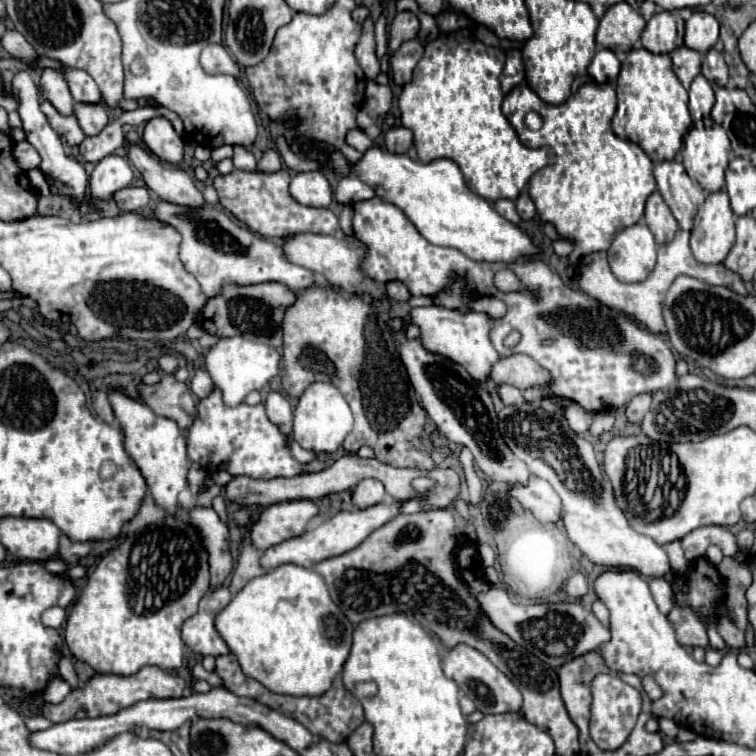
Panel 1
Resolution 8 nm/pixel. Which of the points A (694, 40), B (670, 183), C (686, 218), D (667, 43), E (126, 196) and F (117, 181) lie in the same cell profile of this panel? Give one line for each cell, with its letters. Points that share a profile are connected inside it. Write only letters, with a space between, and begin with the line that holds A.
A
B C
D
E
F

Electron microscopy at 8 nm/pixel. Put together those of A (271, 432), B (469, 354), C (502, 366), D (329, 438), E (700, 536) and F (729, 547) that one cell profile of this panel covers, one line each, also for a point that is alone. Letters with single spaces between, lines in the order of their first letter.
A
B
C
D
E F

